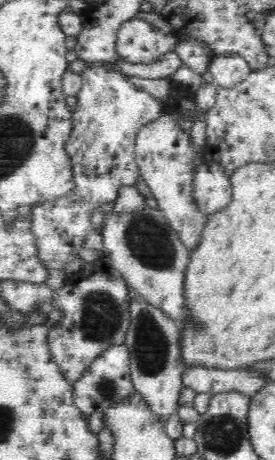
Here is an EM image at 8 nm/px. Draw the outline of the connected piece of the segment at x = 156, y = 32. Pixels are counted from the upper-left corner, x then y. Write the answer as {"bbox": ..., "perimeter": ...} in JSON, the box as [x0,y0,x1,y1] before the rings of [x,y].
{"bbox":[115,18,176,65],"perimeter":[[[133,18],[120,27],[115,52],[132,65],[152,65],[166,53],[175,51],[176,43],[172,34],[164,33],[145,20]]]}

